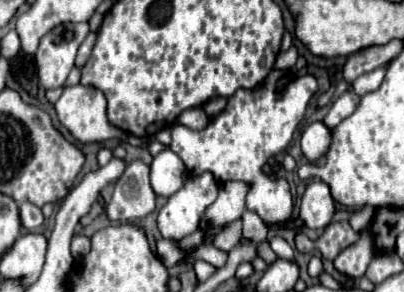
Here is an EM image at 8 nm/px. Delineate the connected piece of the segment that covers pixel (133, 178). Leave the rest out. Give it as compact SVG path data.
M133 160L115 184L113 198L107 206L111 220L135 220L155 210L155 192L149 184L149 166Z

